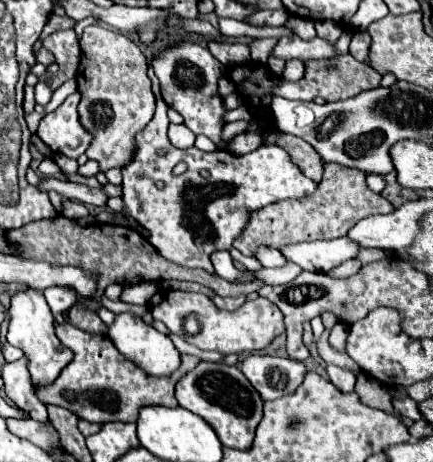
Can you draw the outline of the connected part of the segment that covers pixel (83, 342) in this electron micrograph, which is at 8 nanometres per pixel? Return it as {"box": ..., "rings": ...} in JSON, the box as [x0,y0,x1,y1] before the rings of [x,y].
{"box":[33,323,201,425],"rings":[[[59,323],[55,325],[55,335],[75,353],[75,359],[51,385],[33,385],[35,397],[43,405],[59,405],[63,409],[69,409],[79,419],[85,419],[89,423],[103,425],[111,421],[135,421],[139,409],[145,405],[177,407],[175,383],[185,375],[185,371],[193,369],[201,361],[195,355],[185,355],[185,363],[181,363],[177,371],[167,377],[155,377],[121,355],[113,341],[103,333],[87,333],[71,323]]]}

